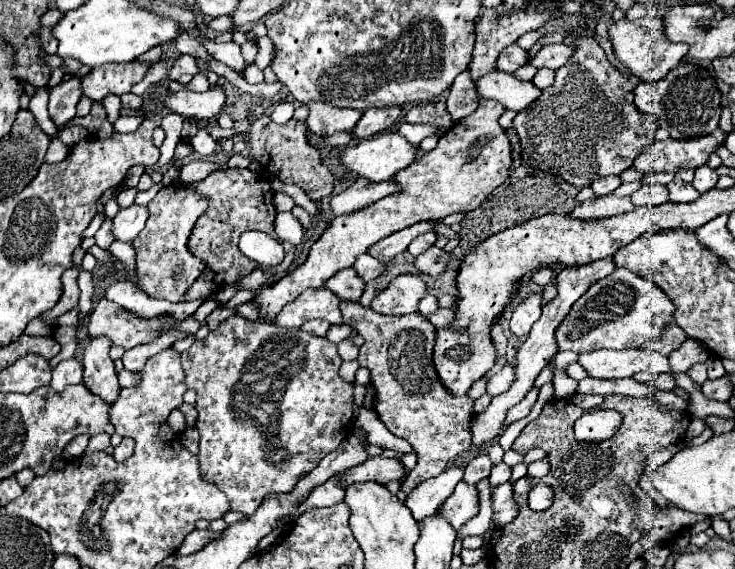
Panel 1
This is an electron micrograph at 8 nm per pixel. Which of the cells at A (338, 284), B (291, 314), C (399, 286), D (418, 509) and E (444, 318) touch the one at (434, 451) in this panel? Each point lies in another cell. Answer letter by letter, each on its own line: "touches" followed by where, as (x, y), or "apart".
A: touches (350, 300)
B: touches (340, 311)
C: touches (391, 315)
D: touches (431, 477)
E: touches (430, 322)

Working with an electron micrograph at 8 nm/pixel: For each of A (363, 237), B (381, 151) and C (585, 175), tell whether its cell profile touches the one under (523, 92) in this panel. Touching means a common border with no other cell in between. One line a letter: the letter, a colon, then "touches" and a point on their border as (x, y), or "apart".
A: touches (493, 99)
B: apart
C: touches (529, 104)

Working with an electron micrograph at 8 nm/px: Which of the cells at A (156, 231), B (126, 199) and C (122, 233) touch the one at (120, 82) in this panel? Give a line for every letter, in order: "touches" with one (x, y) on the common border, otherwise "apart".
A: apart
B: apart
C: apart

